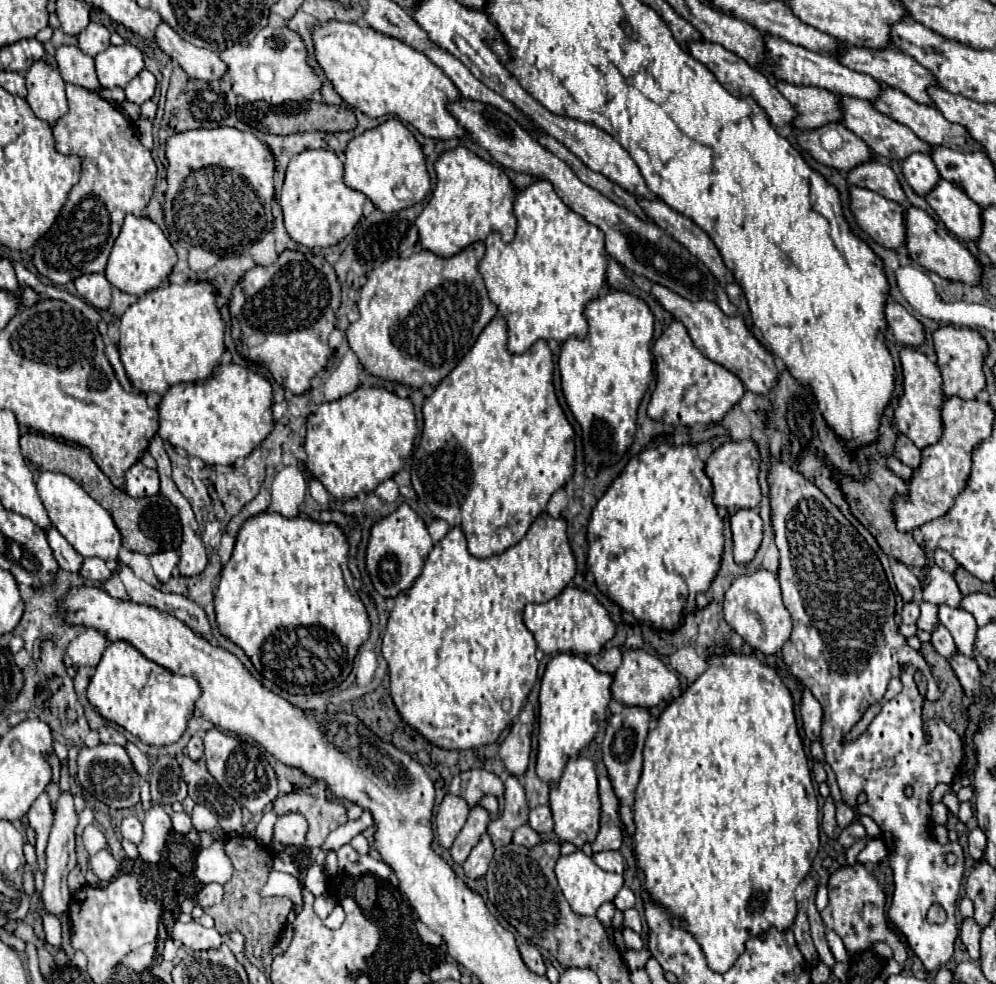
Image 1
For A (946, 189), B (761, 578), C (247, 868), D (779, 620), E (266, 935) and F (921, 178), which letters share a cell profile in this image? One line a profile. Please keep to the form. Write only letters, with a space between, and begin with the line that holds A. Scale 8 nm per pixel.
A
B D
C E
F

